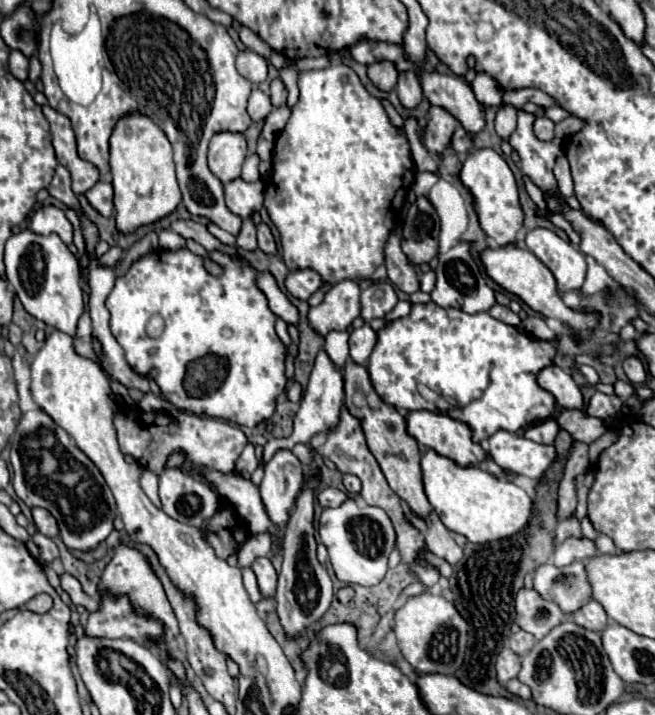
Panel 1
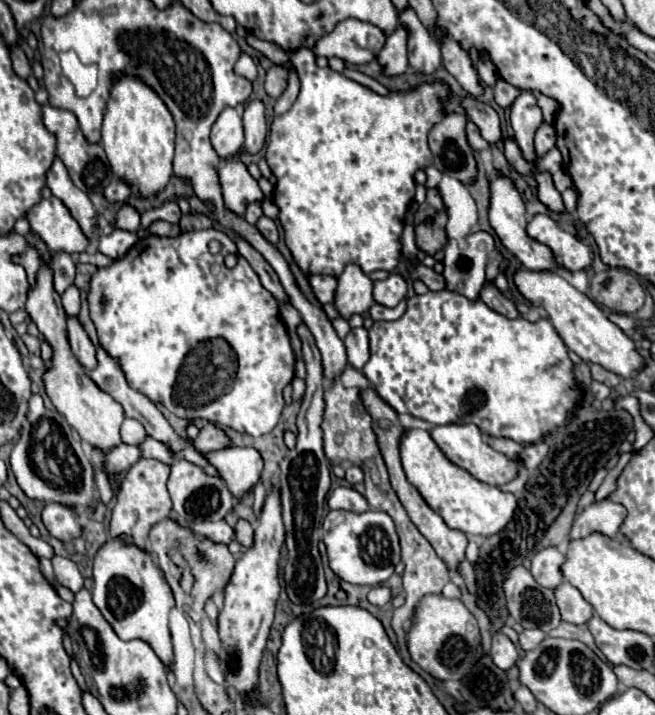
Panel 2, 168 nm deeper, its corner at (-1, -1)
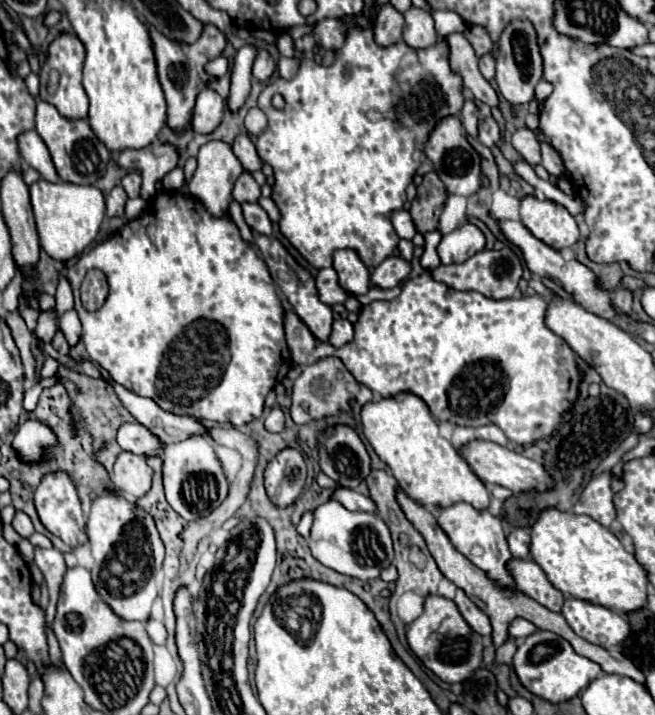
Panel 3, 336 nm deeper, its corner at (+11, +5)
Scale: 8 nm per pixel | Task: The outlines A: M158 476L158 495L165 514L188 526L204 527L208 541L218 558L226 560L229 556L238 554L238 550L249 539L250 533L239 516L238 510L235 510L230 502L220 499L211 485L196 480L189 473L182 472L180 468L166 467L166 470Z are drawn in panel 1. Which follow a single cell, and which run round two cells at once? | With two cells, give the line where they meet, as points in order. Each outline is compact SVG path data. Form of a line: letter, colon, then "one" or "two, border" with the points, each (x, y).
A: two, border (222, 500), (215, 512), (204, 523), (204, 526)

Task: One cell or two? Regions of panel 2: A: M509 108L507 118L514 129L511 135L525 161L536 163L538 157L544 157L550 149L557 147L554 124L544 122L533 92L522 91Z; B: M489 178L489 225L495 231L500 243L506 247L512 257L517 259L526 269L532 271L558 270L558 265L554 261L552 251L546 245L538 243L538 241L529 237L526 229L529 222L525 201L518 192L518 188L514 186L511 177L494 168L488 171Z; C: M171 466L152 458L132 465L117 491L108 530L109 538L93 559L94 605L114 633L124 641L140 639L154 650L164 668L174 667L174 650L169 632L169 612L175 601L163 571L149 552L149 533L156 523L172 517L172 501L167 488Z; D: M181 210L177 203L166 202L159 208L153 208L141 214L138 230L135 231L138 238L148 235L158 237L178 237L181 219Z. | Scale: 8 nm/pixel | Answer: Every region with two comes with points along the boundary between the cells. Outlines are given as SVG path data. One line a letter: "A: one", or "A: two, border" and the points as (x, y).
A: two, border (543, 121), (537, 127), (533, 138), (533, 147), (538, 156)
B: one
C: two, border (108, 538), (116, 538), (122, 535), (141, 550), (148, 552)
D: two, border (177, 224), (166, 220), (156, 220), (148, 229), (150, 233)

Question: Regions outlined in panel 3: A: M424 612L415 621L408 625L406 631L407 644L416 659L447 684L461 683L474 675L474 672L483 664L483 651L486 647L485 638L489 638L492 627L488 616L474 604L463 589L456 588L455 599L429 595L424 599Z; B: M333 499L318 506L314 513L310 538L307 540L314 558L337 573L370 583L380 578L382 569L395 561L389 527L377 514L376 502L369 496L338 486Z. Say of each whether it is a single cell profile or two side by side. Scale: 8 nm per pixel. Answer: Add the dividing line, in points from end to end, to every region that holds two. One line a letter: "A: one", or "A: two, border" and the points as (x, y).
A: two, border (453, 600), (465, 622), (484, 638)
B: two, border (332, 499), (341, 502), (350, 510), (363, 510), (376, 514)

